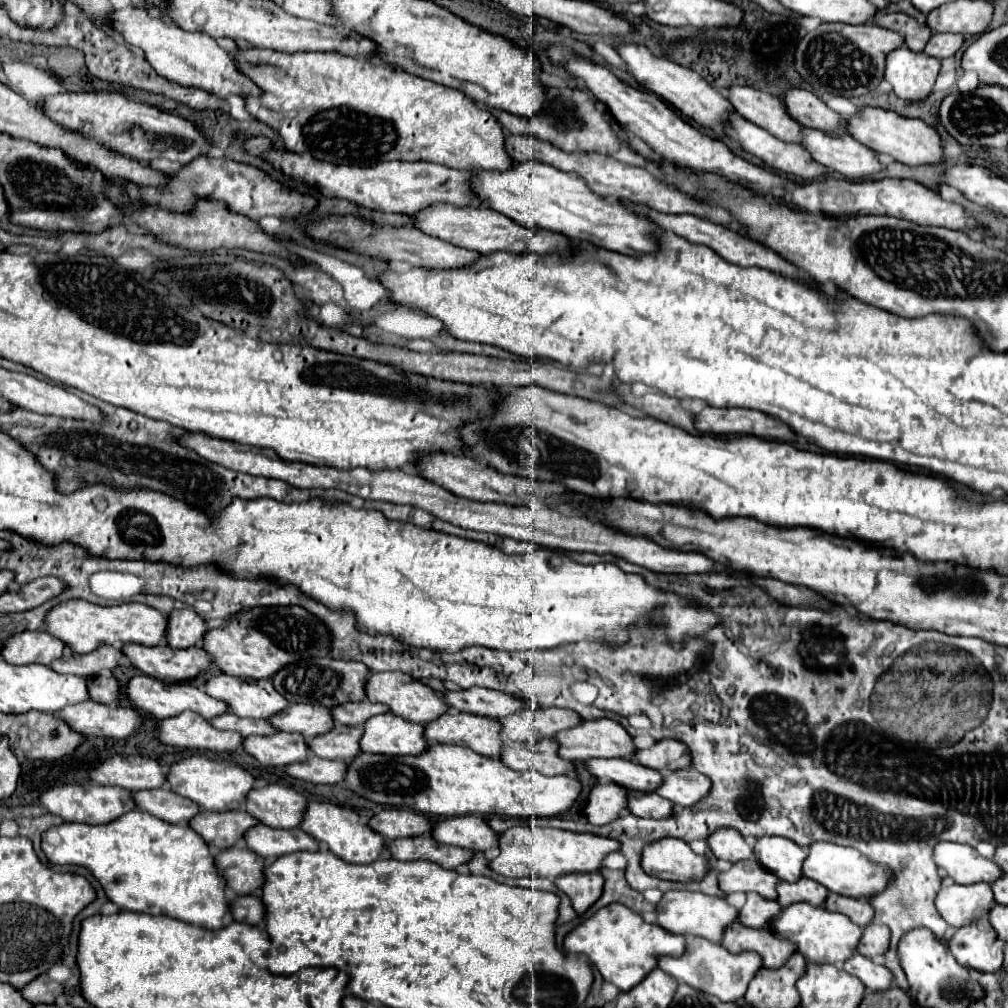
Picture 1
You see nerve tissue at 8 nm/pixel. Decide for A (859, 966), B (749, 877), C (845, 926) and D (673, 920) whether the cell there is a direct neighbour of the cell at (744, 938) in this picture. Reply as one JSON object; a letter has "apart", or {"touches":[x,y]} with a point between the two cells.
{"A":"apart","B":"apart","C":{"touches":[784,938]},"D":{"touches":[726,928]}}

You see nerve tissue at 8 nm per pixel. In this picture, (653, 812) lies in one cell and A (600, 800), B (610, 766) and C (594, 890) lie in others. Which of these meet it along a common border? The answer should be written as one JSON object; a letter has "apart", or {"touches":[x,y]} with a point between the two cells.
{"A":{"touches":[627,800]},"B":{"touches":[641,790]},"C":"apart"}

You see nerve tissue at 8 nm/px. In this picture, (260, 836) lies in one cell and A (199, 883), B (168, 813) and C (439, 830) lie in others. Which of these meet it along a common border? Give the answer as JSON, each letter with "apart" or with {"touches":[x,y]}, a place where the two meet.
{"A":"apart","B":"apart","C":"apart"}

